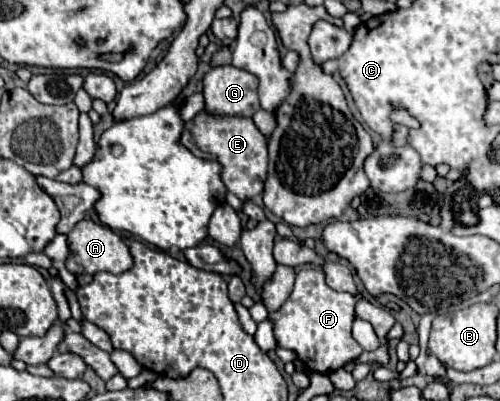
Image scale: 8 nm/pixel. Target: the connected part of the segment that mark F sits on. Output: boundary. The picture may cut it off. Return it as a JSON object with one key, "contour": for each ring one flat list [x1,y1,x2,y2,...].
{"contour":[[302,269,296,273,296,283,286,299,286,303,270,313,274,321,274,337,276,345,284,349,292,349,298,353,300,361,316,373,332,373,356,359,362,353,362,347,354,341,350,329,354,321,354,309,358,303,358,295,346,291,334,291,324,283,324,273,320,269]]}

